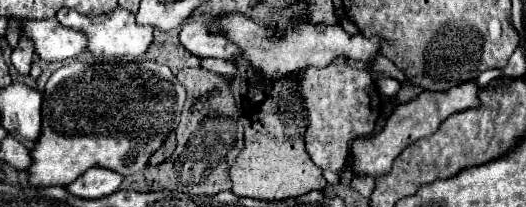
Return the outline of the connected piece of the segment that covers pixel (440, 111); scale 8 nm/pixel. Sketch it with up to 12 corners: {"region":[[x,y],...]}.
{"region":[[477,81],[397,105],[379,135],[353,141],[355,177],[385,177],[409,143],[481,105]]}

